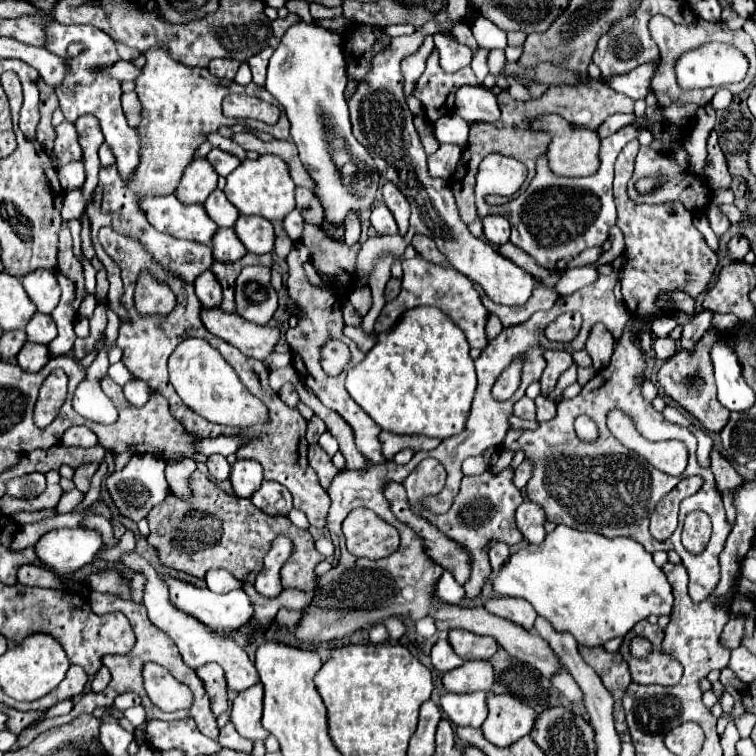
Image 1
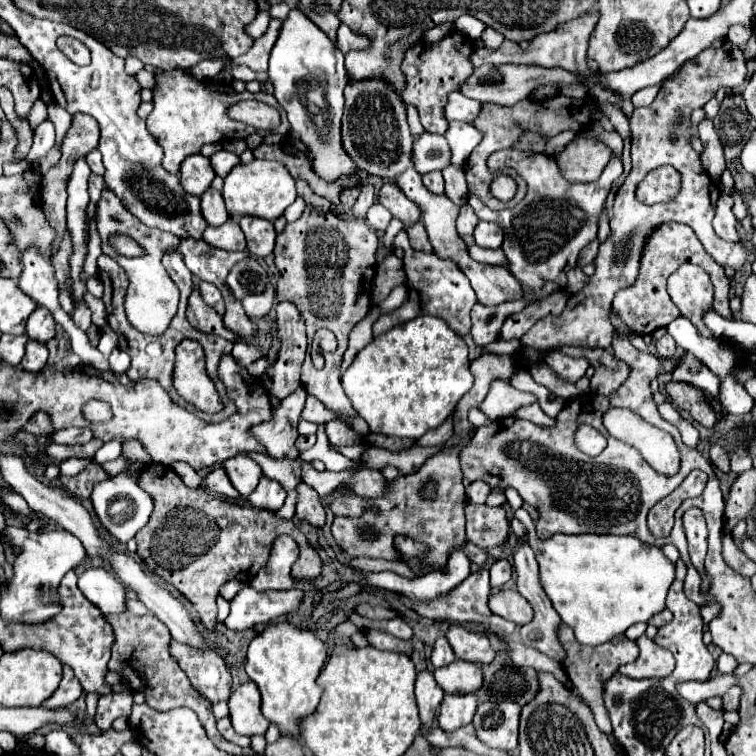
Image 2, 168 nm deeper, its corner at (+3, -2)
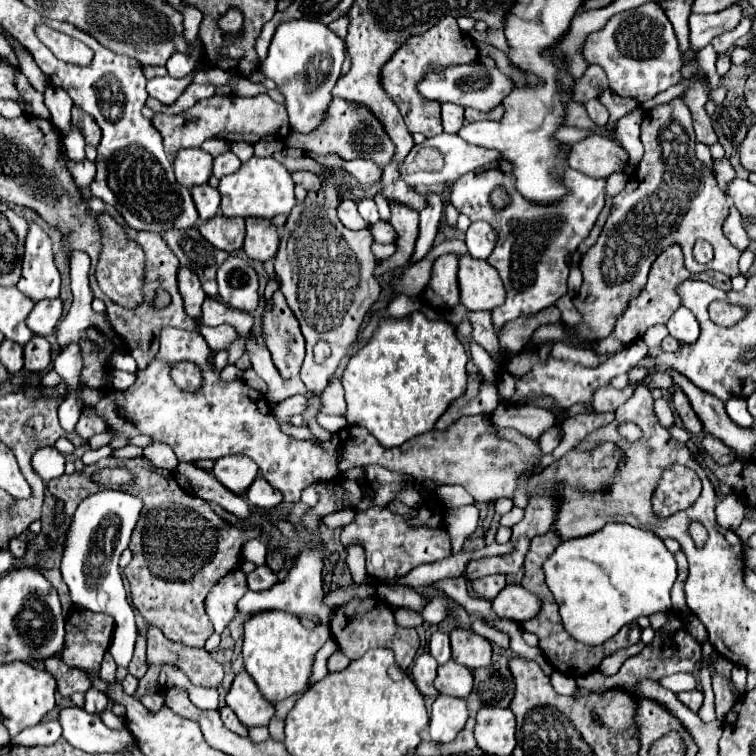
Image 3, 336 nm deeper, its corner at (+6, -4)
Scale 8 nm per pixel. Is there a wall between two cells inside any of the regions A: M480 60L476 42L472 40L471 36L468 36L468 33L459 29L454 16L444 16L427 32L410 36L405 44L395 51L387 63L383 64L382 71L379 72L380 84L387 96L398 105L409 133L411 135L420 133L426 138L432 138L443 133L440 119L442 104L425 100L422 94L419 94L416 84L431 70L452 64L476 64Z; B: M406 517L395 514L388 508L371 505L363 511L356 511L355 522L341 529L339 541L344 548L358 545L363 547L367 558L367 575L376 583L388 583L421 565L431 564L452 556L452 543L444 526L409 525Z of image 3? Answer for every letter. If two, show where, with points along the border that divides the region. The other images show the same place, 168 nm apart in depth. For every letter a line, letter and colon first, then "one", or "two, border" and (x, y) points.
A: one
B: one

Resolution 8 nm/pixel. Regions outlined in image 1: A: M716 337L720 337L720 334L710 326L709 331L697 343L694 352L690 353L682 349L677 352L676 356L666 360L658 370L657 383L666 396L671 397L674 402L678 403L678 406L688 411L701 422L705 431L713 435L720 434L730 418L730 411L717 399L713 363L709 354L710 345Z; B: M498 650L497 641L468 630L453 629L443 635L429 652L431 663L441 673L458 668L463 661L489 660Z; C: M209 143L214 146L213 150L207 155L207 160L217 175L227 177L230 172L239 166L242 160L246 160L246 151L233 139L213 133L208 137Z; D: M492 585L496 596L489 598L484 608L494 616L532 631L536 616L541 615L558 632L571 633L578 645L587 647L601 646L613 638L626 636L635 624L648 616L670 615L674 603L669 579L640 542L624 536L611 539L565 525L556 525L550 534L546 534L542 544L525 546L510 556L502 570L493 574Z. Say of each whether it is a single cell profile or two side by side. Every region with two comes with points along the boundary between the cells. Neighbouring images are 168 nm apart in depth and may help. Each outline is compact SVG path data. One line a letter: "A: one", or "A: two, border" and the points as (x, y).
A: one
B: two, border (446, 634), (450, 646), (463, 660)
C: two, border (214, 147), (232, 153), (241, 160)
D: two, border (496, 595), (522, 597), (538, 614)

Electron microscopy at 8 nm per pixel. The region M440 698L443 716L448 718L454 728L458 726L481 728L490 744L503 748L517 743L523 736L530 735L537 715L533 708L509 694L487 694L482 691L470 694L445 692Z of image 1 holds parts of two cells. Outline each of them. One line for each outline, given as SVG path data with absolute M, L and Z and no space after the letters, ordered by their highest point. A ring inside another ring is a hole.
M482 691L470 694L454 694L445 692L440 697L440 708L443 716L448 718L454 728L480 728L488 714L486 704L487 693Z
M487 694L486 704L488 714L480 728L490 744L505 748L532 732L537 714L527 704L509 694Z

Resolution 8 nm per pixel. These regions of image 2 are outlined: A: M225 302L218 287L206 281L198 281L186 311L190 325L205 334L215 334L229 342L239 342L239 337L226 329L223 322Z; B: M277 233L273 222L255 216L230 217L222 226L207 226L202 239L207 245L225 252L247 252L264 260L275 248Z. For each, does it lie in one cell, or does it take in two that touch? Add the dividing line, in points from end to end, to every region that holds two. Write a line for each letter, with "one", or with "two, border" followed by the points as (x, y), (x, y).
A: two, border (197, 286), (202, 300), (222, 315)
B: two, border (238, 218), (238, 225), (243, 233), (247, 248)

